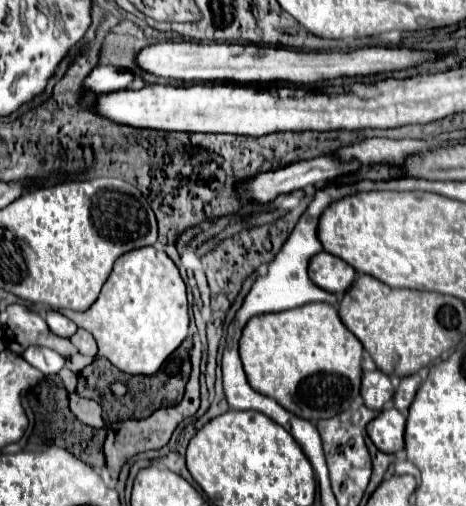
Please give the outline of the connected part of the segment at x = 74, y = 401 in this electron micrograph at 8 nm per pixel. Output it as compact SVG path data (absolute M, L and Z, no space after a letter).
M69 394L69 404L71 404L71 412L89 426L97 426L97 412L101 412L101 406L95 400L87 400L81 398L77 394Z

